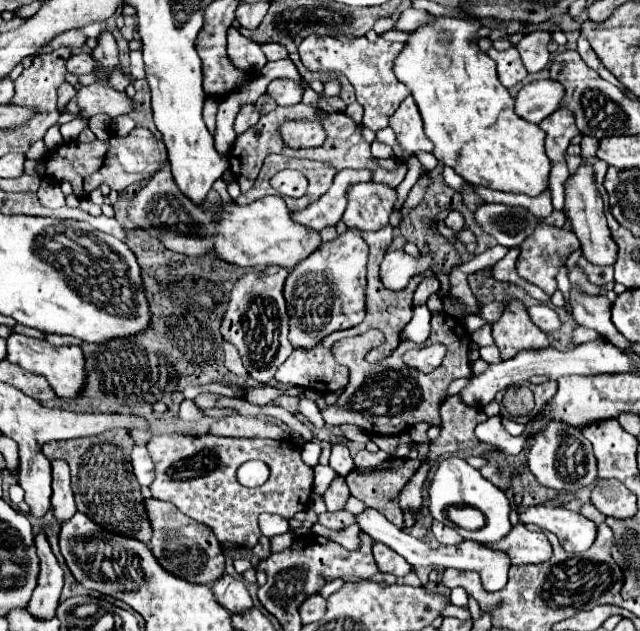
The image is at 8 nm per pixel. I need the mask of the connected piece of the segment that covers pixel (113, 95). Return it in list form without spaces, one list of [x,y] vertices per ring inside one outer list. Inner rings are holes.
[[[109,80],[93,82],[91,86],[81,88],[67,106],[67,112],[73,112],[73,114],[81,112],[87,118],[101,114],[101,112],[115,118],[121,114],[129,114],[133,110],[135,110],[133,98],[129,98],[125,92],[115,90],[109,84]],[[75,100],[77,100],[77,106],[75,106]]]

